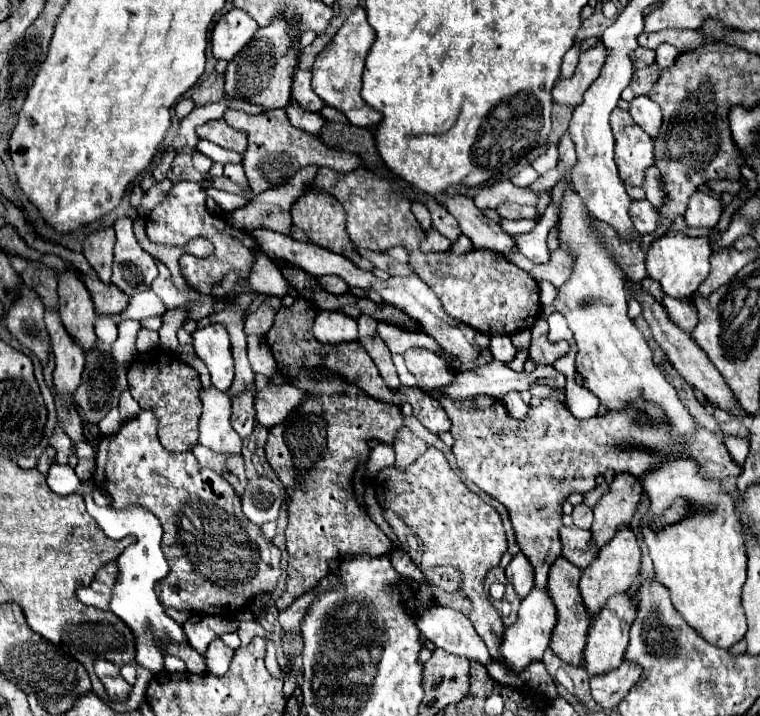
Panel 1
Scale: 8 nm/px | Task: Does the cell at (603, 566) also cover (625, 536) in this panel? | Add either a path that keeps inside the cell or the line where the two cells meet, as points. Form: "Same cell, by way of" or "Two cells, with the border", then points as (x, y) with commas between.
Same cell, by way of (620, 537)

